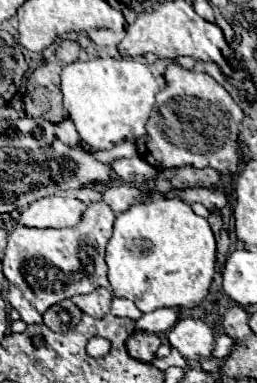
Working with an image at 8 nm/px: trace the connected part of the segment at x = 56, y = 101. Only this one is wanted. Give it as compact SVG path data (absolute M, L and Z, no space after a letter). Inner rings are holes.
M46 63L28 77L24 93L24 111L28 117L44 117L52 123L68 117L62 107L60 69L60 63Z

